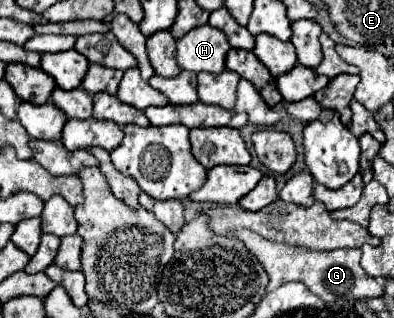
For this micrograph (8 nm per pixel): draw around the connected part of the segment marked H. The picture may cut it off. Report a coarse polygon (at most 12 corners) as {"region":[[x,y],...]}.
{"region":[[205,24],[177,40],[181,70],[221,73],[227,36]]}

